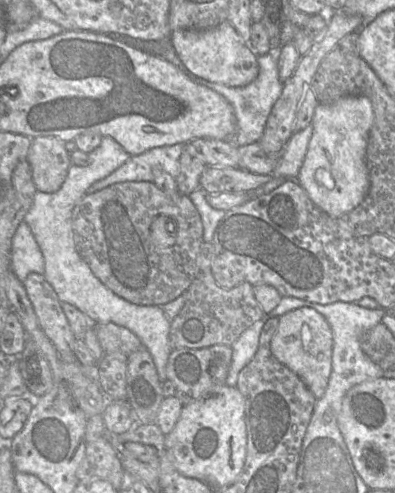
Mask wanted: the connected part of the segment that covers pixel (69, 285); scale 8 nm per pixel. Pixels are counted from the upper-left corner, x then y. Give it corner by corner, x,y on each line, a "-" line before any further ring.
105,136
100,145
88,153
86,166
71,165
61,188
54,193
37,191
24,221
30,227
45,261
46,280
55,290
61,303
69,303
91,318
96,324
114,323
132,331
141,340
155,363
161,383
166,379
166,367
172,352
170,341
171,320
186,301
186,292
161,306
137,305
112,292
92,272
80,256
73,239
72,214
75,206
96,182
106,178
126,163
130,155
113,138

